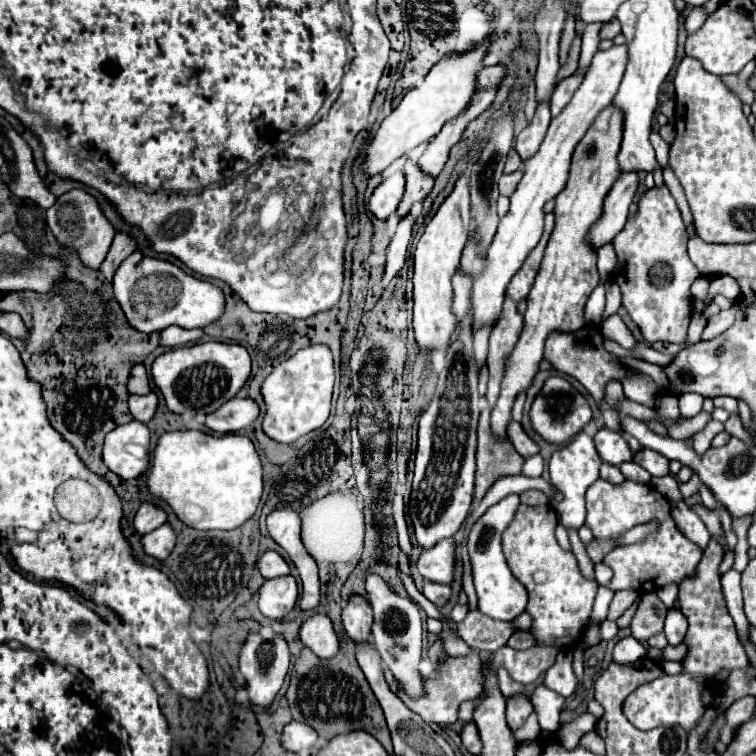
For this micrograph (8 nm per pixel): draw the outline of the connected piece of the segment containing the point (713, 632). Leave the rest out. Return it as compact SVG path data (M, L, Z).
M712 539L704 551L702 561L698 563L696 573L686 577L680 583L678 601L690 625L684 639L684 643L688 645L688 657L682 661L684 673L664 675L662 679L656 679L654 683L646 683L638 687L636 691L632 691L624 703L624 715L634 727L642 731L648 731L660 725L682 725L686 727L686 731L690 731L698 723L698 719L702 719L706 711L700 699L702 689L706 687L706 681L712 683L714 675L720 669L732 671L732 669L748 667L748 657L744 653L744 647L734 629L734 621L730 619L730 613L726 611L726 603L722 599L718 565L724 553L722 545Z

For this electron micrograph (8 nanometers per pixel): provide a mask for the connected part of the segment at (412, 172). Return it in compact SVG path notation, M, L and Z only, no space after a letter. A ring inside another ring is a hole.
M410 159L404 165L404 177L406 177L406 191L404 191L404 197L402 197L398 211L396 211L396 215L400 219L410 215L412 205L416 201L426 199L434 187L434 179L430 179L430 175L422 175L422 171L418 171L418 165Z

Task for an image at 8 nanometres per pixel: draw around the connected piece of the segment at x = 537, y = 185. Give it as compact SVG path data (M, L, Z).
M618 45L610 47L608 51L598 51L590 63L590 71L586 73L582 85L572 95L570 103L562 109L558 117L552 119L546 137L540 145L540 149L524 161L524 177L520 179L516 191L510 195L510 209L500 219L498 231L492 239L492 245L486 251L486 265L478 279L474 279L472 287L472 331L478 331L482 327L494 327L502 313L502 303L506 295L506 287L510 279L516 275L516 271L522 267L528 253L538 245L542 231L544 231L544 203L554 199L568 181L570 171L570 157L574 153L574 147L584 137L586 129L590 127L590 121L596 119L598 111L608 107L618 91L618 85L624 75L628 57L628 47Z

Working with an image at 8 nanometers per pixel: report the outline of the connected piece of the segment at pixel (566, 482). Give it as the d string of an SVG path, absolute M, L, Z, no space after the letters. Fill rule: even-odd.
M580 431L566 447L558 449L552 455L552 459L550 459L550 479L552 479L552 485L564 495L564 501L556 505L556 513L558 513L560 523L564 527L576 527L578 529L578 527L584 525L584 519L586 519L584 495L586 495L586 489L598 479L600 465L602 465L602 459L596 453L594 441L584 431Z

